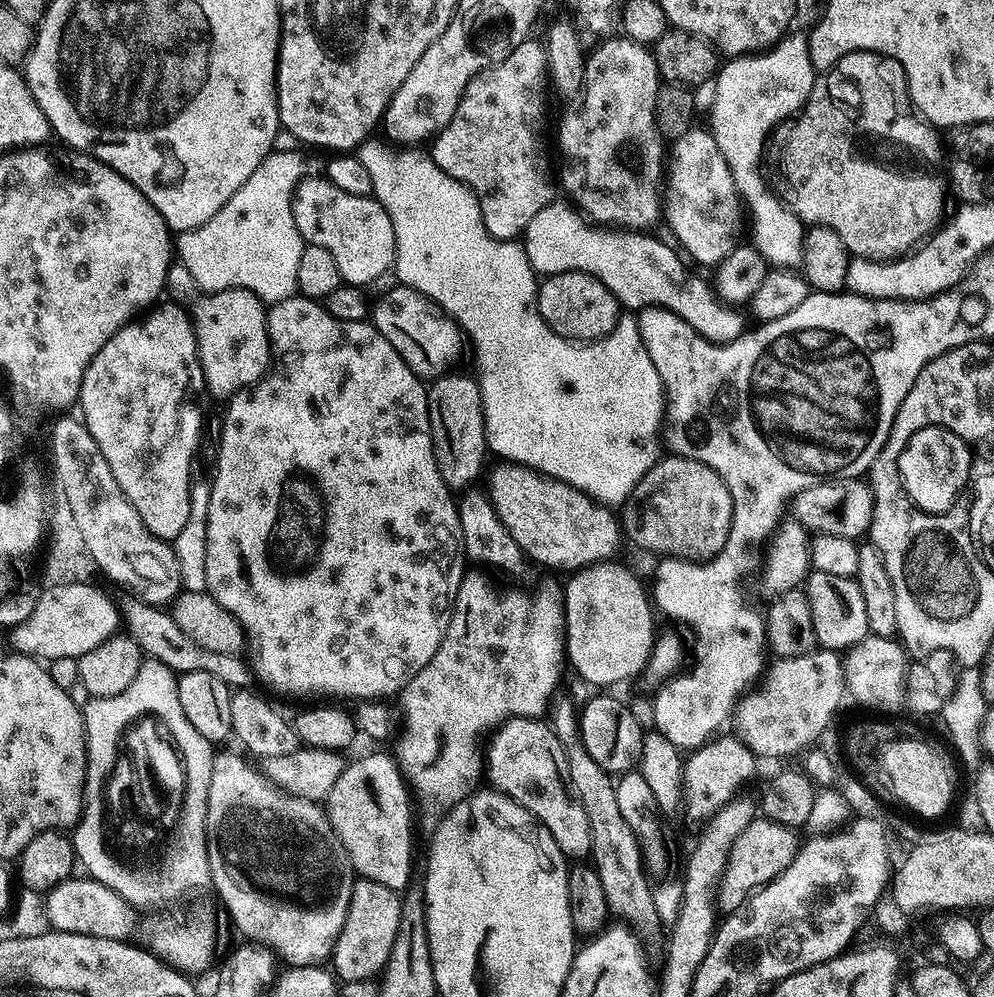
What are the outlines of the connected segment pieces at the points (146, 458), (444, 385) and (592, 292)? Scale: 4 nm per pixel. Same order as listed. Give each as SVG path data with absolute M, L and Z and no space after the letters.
M163 304L123 324L106 346L98 350L82 378L78 409L122 494L138 512L146 530L160 540L171 542L181 533L190 513L192 459L200 444L200 395L203 397L206 389L191 315L176 304Z
M445 374L427 385L428 417L432 431L434 458L442 482L453 493L460 494L473 487L485 471L484 456L488 452L488 436L484 432L484 403L477 377Z
M564 271L545 277L537 287L536 305L547 325L560 337L573 342L600 339L613 329L620 317L620 305L606 286L580 271Z

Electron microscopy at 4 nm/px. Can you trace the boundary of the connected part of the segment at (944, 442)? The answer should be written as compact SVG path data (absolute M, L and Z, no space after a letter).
M908 430L902 444L904 446L892 462L898 478L904 478L914 498L918 494L918 502L922 506L930 510L946 508L954 492L960 488L968 468L968 454L962 442L944 430Z

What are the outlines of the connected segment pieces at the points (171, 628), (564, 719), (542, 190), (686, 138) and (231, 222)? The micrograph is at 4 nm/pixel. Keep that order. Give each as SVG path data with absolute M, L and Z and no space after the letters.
M128 594L124 600L124 605L122 603L119 605L118 611L127 635L131 636L141 653L145 657L156 660L159 664L164 664L171 672L177 674L185 672L214 674L214 678L218 678L232 690L244 690L251 685L248 683L253 683L254 677L251 667L240 656L218 654L215 650L205 650L204 647L196 645L178 627L178 622L174 622L171 611L154 604L148 604L135 594Z
M568 704L555 705L551 713L550 727L556 733L558 742L566 754L568 780L572 789L580 797L582 810L586 810L586 822L590 822L590 842L592 843L591 863L598 878L602 878L602 894L606 894L608 911L617 921L623 922L629 929L635 930L641 937L656 936L662 931L658 910L654 910L654 888L646 875L644 857L640 851L640 841L634 830L626 826L626 818L618 810L618 794L613 777L586 750L580 737L580 722L577 709Z
M535 38L523 40L501 64L491 64L489 68L483 68L468 83L462 98L458 102L458 110L454 110L452 121L443 130L436 133L430 144L432 161L442 170L446 170L446 174L450 174L458 182L462 182L467 188L471 188L472 193L476 195L480 203L482 222L486 226L486 230L490 235L499 240L516 240L526 230L526 226L530 226L530 218L534 218L534 214L538 214L538 210L542 210L547 204L551 204L554 199L554 193L552 193L552 184L554 188L554 172L553 169L552 172L548 169L548 152L544 149L544 115L548 112L548 92L550 96L548 54L545 45L541 41L539 44Z
M693 126L688 129L686 134L682 134L682 138L671 141L670 151L666 156L666 179L662 184L662 216L666 221L668 219L668 228L676 235L675 243L679 245L685 253L689 252L694 259L700 264L712 264L711 266L719 266L723 260L729 256L733 250L738 246L738 240L736 240L736 231L740 228L740 212L742 216L742 201L740 193L737 192L734 186L734 178L730 174L730 166L726 166L726 158L722 158L722 150L718 150L718 142L714 142L711 131L705 130L704 132L699 126Z
M273 150L268 157L238 186L238 190L222 207L214 218L210 218L197 228L179 233L174 240L174 252L184 263L188 276L200 287L201 293L221 292L227 288L245 288L256 297L271 306L286 298L297 295L298 261L302 258L302 250L306 241L300 237L298 226L292 213L292 195L296 185L304 179L304 156L300 152L279 152Z

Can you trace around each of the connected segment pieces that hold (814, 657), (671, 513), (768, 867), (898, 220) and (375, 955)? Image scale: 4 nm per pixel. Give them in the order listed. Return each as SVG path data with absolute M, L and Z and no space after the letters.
M833 649L781 657L774 662L767 667L760 690L747 691L737 701L732 715L733 735L762 760L790 756L811 747L829 726L846 694L843 659Z
M668 454L657 459L656 465L634 486L622 505L622 532L632 544L644 552L653 552L656 558L671 558L689 562L707 562L729 547L732 536L732 499L726 482L710 466L685 456Z
M754 818L742 834L738 834L738 842L730 850L730 858L724 867L720 884L716 887L716 907L721 913L737 912L748 900L748 897L769 884L790 862L794 862L798 847L797 829L787 828L773 820Z
M851 52L850 54L839 57L835 64L831 65L831 67L829 67L827 70L821 71L819 75L817 75L814 86L808 95L808 100L806 103L804 103L804 107L800 109L798 115L795 117L794 123L796 123L796 125L793 126L792 133L789 134L788 141L786 141L784 144L784 161L782 161L780 164L780 172L782 175L784 175L785 188L785 192L782 192L782 196L788 207L800 217L801 221L803 221L805 225L819 226L822 228L833 228L833 230L835 230L835 232L838 234L838 238L842 238L842 242L848 248L849 253L851 253L852 256L861 256L867 260L882 261L894 260L913 251L917 245L927 240L928 237L931 236L932 233L941 226L942 221L946 216L946 214L944 214L944 199L946 199L948 196L948 190L950 194L950 180L946 175L946 160L944 164L944 148L942 145L940 145L941 133L937 131L933 125L929 124L927 120L921 118L919 115L914 114L912 100L910 97L908 97L908 79L902 70L902 66L894 58L883 56L877 52Z
M360 878L353 883L346 922L330 957L331 967L341 981L371 980L383 973L394 946L394 938L398 934L401 899L397 889L382 886L382 882Z

